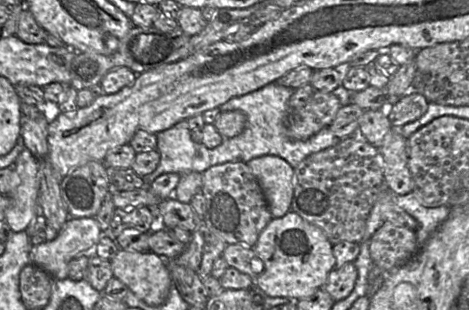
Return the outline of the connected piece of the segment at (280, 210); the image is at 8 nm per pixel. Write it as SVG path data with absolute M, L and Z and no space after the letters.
M274 155L260 156L247 164L263 189L273 218L286 215L294 197L295 169Z

